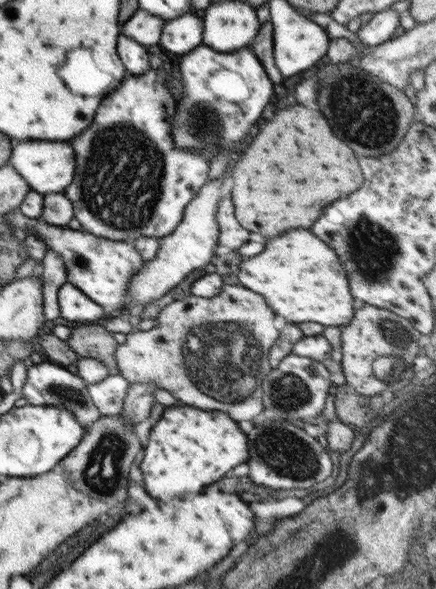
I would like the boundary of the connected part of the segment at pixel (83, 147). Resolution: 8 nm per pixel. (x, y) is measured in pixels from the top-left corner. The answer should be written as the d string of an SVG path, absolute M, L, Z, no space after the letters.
M148 68L144 73L140 75L127 74L121 81L121 84L110 93L107 93L102 98L102 103L94 115L94 123L82 131L78 137L73 137L68 143L72 145L74 149L75 162L77 163L74 170L74 181L64 189L63 194L71 201L73 205L74 218L76 218L83 227L84 230L91 234L102 236L111 240L122 240L132 243L139 237L149 238L161 238L165 235L170 235L176 229L178 223L183 218L185 207L190 203L190 200L198 193L209 180L209 161L207 155L204 153L198 153L198 151L192 151L192 149L178 149L172 141L172 120L174 120L174 113L177 111L177 100L172 96L170 92L171 82L178 85L176 79L172 77L169 71L156 70Z

